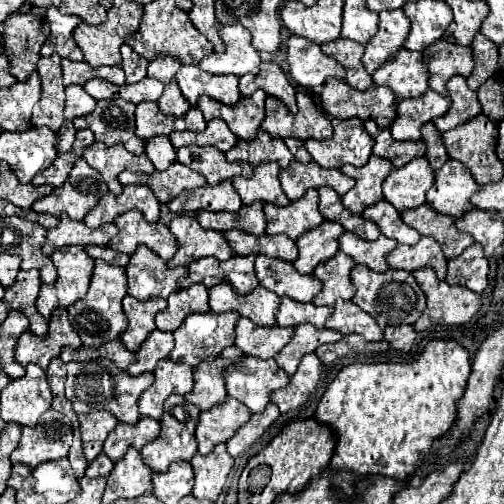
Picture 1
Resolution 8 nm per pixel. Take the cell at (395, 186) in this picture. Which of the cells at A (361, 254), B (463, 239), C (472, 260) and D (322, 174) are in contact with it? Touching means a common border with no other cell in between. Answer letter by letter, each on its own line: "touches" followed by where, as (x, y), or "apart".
A: apart
B: touches (413, 207)
C: apart
D: apart

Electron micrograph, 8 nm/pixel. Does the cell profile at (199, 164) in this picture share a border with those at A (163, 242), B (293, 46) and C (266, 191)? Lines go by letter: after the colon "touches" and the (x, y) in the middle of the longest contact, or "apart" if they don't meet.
A: apart
B: apart
C: touches (243, 176)

